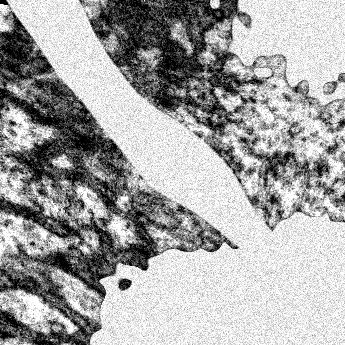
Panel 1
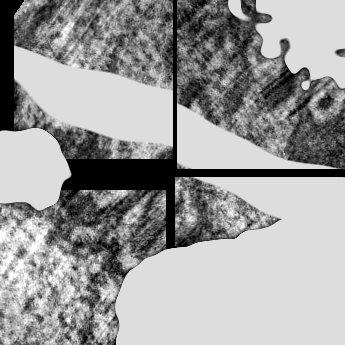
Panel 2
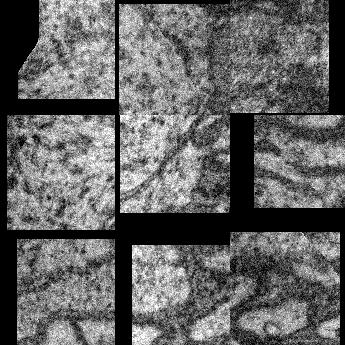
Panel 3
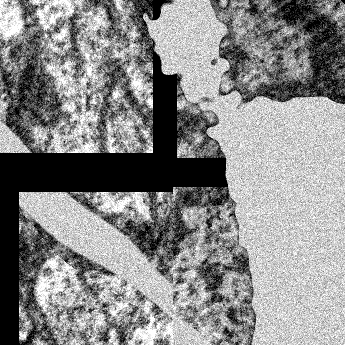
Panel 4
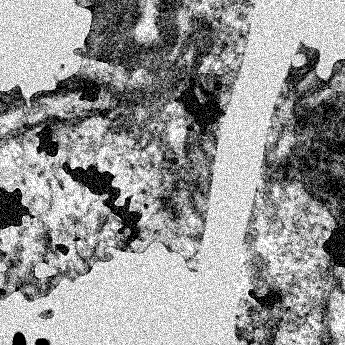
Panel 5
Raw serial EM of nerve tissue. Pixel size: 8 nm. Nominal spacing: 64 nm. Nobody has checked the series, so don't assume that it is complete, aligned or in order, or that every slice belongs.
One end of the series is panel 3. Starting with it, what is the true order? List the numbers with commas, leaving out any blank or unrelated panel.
3, 1, 5, 4, 2

